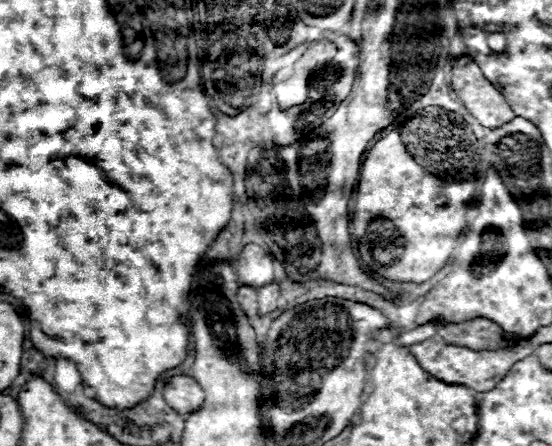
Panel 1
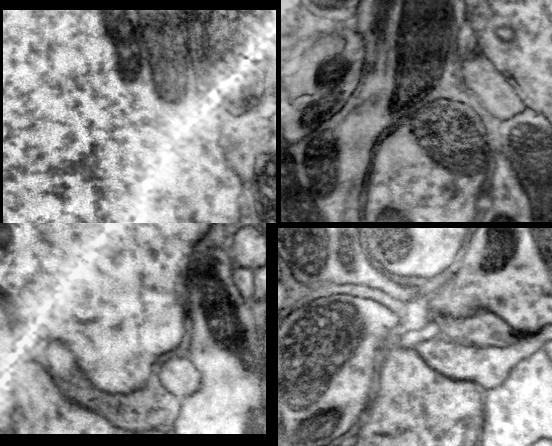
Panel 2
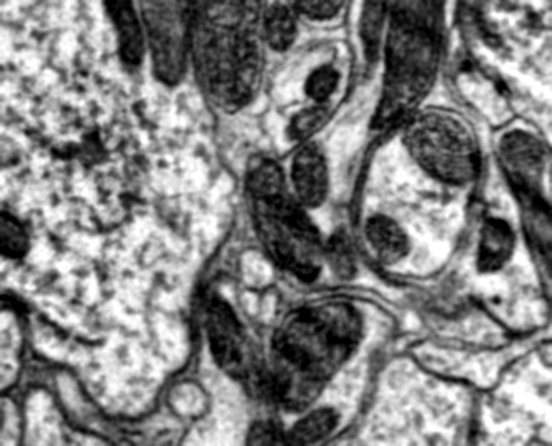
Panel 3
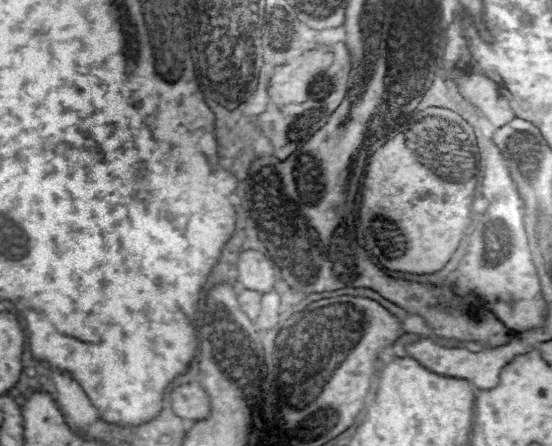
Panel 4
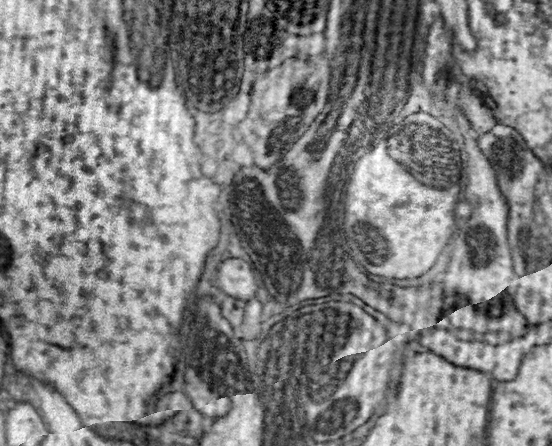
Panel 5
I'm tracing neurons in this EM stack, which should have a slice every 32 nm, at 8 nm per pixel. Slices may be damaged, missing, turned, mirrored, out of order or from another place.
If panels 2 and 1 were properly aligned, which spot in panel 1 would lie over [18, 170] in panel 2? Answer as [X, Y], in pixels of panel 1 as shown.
[21, 153]

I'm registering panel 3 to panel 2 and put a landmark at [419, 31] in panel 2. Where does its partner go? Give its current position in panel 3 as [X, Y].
[409, 39]

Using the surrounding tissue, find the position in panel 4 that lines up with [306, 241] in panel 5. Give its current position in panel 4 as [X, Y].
[324, 234]

